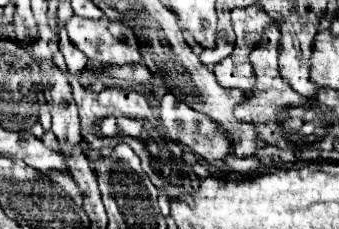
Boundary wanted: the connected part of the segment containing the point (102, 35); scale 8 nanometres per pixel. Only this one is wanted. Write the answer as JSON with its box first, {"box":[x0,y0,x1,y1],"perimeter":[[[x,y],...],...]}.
{"box":[64,16,140,66],"perimeter":[[[72,16],[68,22],[64,22],[64,28],[68,32],[70,42],[84,52],[92,64],[100,64],[100,66],[108,66],[108,64],[132,64],[132,62],[140,62],[140,44],[136,38],[128,38],[128,26],[120,24],[120,22],[112,22],[106,18],[100,20],[90,20],[90,18],[80,18],[80,16]]]}

